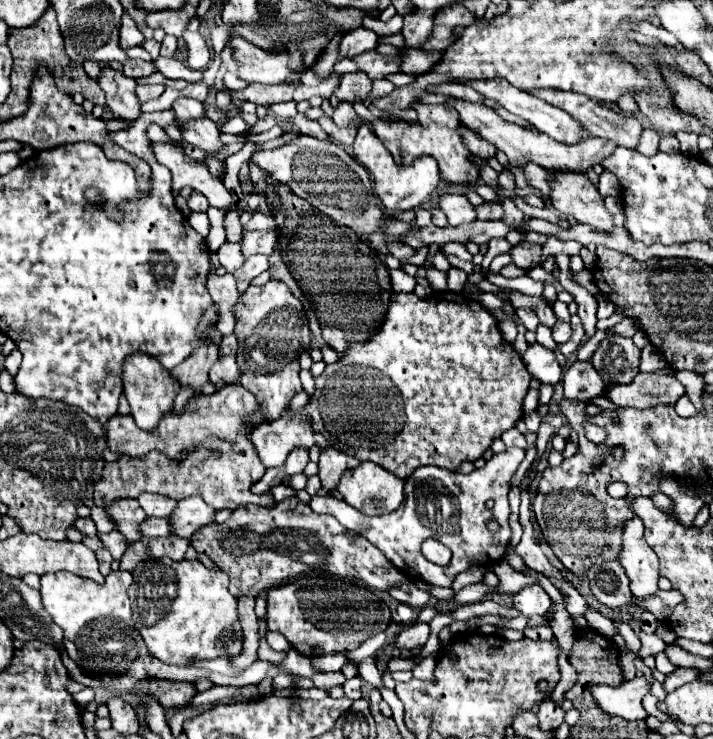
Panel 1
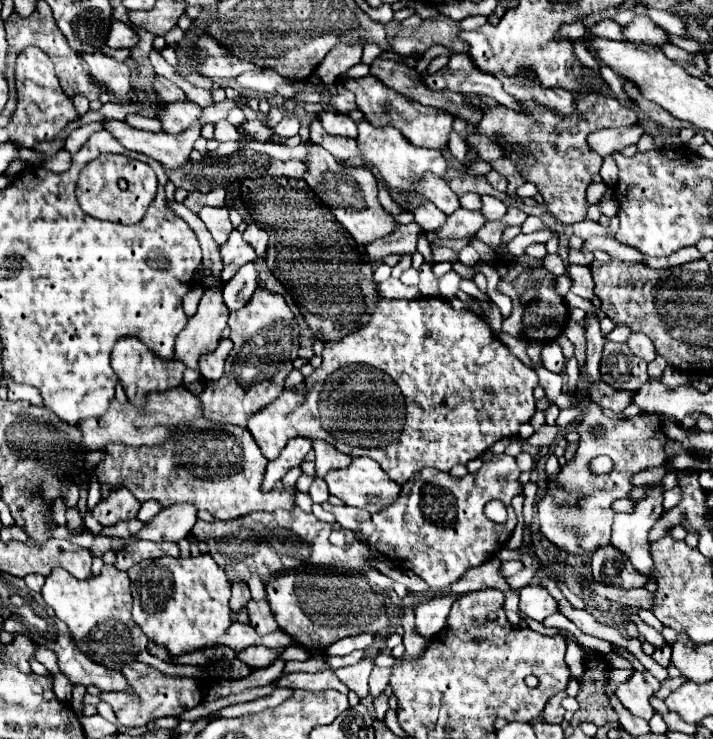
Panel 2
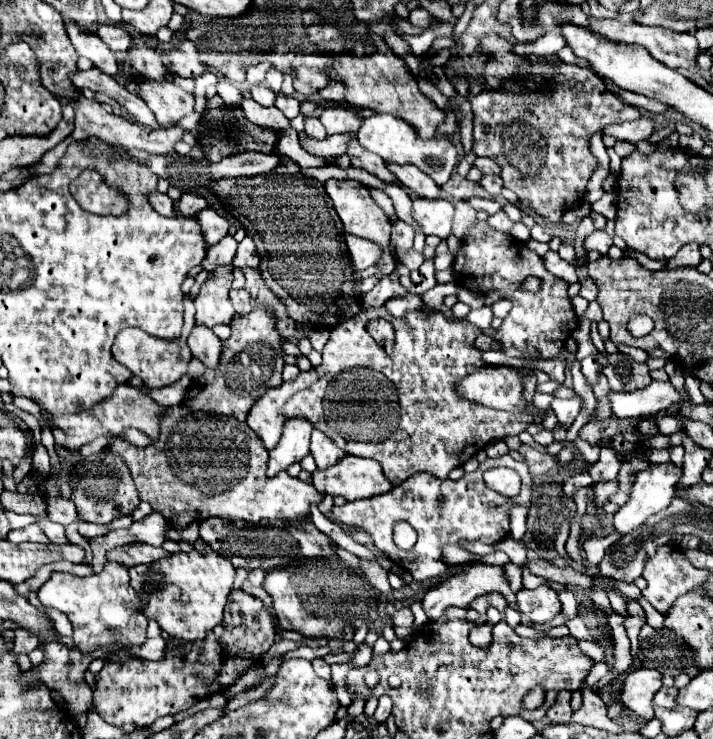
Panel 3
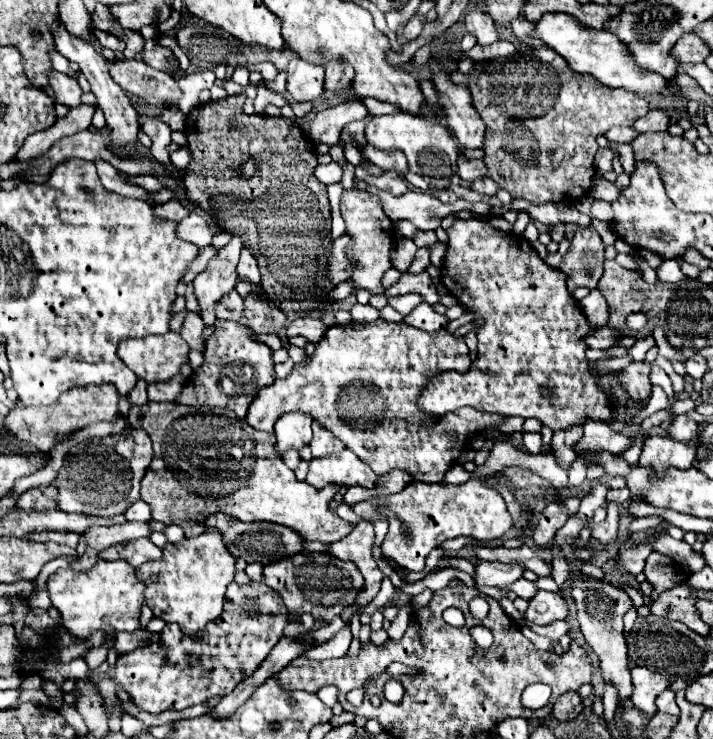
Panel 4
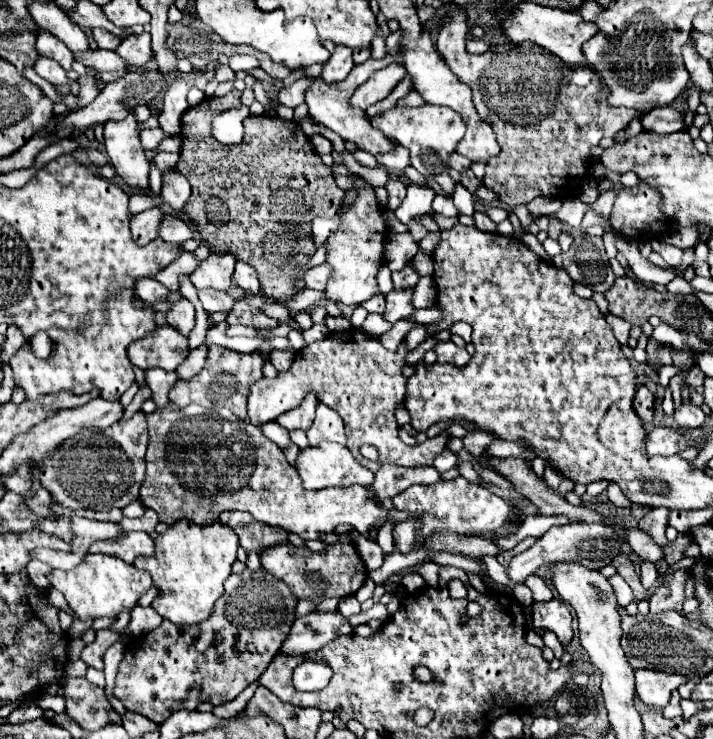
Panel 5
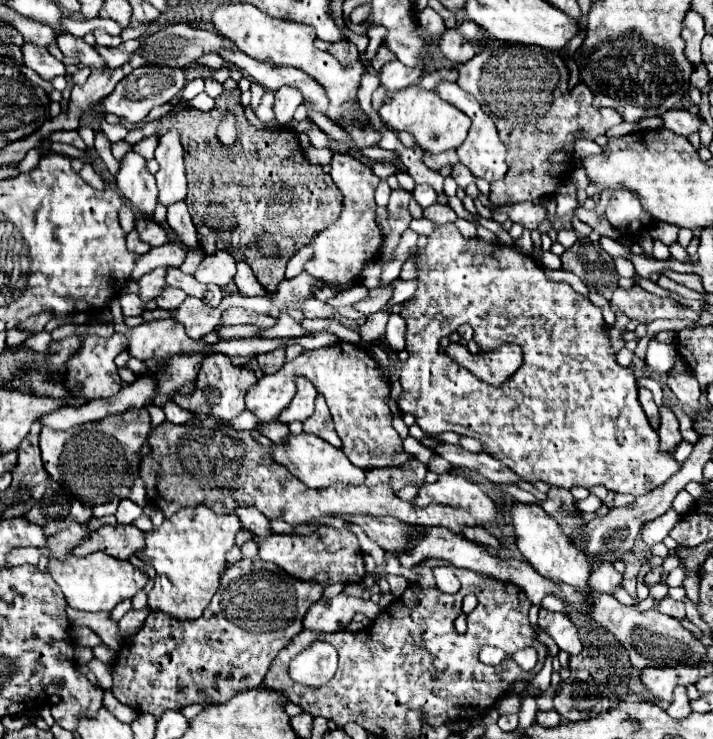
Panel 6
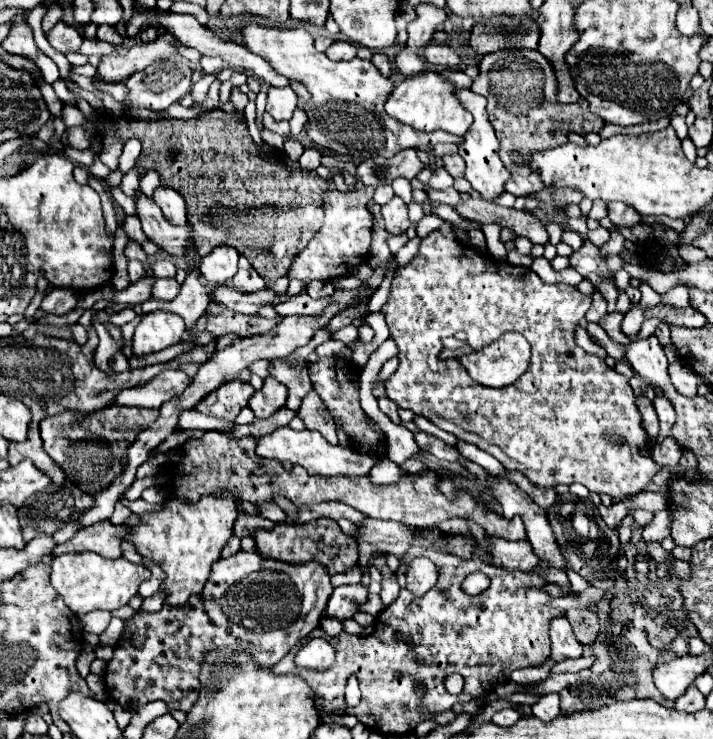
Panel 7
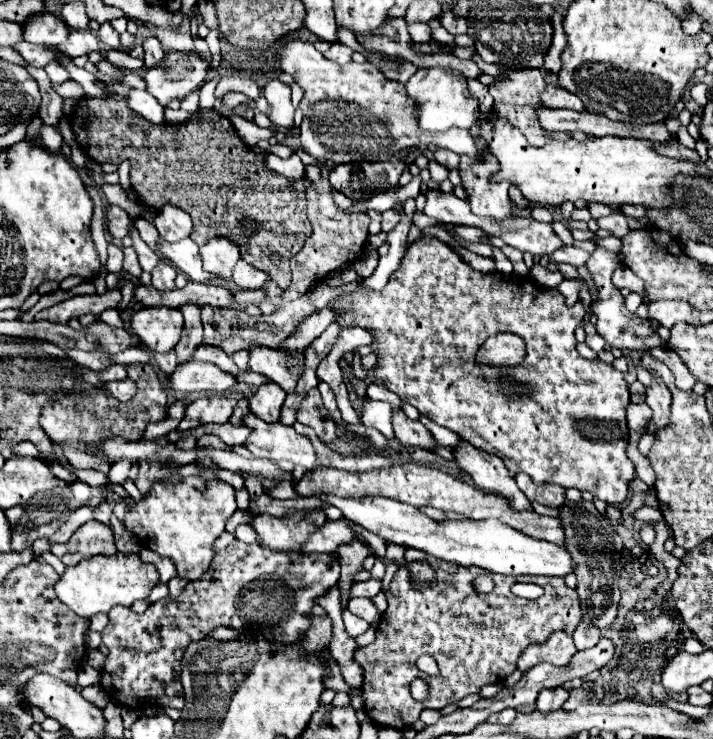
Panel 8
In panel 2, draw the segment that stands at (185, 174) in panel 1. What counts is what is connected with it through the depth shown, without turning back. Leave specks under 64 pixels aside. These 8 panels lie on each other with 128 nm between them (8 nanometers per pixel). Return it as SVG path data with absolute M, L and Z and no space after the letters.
M116 120L102 124L108 132L112 132L120 140L120 144L124 144L124 148L142 152L158 160L168 170L184 168L190 162L192 146L200 136L198 128L188 128L188 132L182 134L166 134L166 132L154 134L146 130L136 130L126 122L116 122Z

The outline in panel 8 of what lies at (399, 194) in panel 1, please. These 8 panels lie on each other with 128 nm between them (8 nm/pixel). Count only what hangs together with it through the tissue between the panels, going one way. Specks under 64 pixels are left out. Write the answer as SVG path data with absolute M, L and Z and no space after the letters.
M422 68L406 82L408 98L414 100L414 110L418 112L420 130L446 132L450 128L468 130L478 118L478 100L470 96L466 78L450 68Z

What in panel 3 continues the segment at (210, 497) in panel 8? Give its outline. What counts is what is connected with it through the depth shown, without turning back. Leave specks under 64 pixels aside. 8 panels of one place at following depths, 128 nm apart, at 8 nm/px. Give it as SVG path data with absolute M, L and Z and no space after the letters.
M196 550L172 554L148 566L130 568L132 588L142 600L142 612L174 640L194 642L204 640L206 634L220 624L228 594L234 584L234 566L214 550L198 554Z

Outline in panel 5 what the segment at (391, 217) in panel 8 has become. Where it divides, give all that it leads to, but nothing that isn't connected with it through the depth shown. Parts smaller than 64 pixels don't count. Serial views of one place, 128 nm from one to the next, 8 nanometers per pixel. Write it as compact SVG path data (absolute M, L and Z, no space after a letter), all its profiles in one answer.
M390 180L384 188L388 190L388 208L396 210L406 196L406 186L400 180Z

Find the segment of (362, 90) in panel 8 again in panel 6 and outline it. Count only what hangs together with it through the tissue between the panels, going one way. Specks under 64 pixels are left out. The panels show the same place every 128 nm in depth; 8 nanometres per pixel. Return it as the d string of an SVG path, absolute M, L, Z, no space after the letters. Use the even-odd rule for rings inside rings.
M220 4L220 6L216 6L216 10L212 14L212 24L220 36L232 40L248 56L252 56L256 60L270 60L276 66L292 66L292 68L300 68L300 70L308 72L328 92L328 100L330 100L328 116L332 120L336 120L338 124L342 124L342 128L353 126L348 133L358 148L378 144L380 134L376 130L372 130L372 126L366 122L364 112L360 108L356 108L356 112L352 112L352 106L344 106L350 100L356 100L356 94L360 88L360 76L366 70L366 66L356 62L350 68L344 68L330 52L318 50L314 46L316 32L312 26L298 24L298 22L284 20L284 18L274 18L274 16L268 16L266 12L262 12L260 8L246 6L246 4ZM344 116L356 116L356 124L352 124L352 120L344 120ZM362 124L364 124L364 129L360 129ZM354 126L358 126L358 128Z

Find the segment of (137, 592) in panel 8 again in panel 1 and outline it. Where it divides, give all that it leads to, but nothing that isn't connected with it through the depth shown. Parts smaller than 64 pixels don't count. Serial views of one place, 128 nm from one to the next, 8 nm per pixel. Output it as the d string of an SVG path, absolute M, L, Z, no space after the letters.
M72 572L44 574L40 580L44 610L64 630L64 648L78 666L92 666L98 658L106 658L104 662L108 664L118 664L146 656L144 640L134 628L130 600L126 594L128 586L132 584L130 572L110 572L106 576L106 584L96 584L94 580L80 578Z

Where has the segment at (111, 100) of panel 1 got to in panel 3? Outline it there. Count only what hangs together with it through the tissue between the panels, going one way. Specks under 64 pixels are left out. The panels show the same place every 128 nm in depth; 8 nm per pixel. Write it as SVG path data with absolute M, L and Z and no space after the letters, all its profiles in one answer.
M66 24L66 30L74 48L78 48L80 56L90 58L96 68L100 68L104 74L112 78L120 74L120 64L116 54L98 36L88 36L88 32L80 32L80 28L76 28L74 24Z

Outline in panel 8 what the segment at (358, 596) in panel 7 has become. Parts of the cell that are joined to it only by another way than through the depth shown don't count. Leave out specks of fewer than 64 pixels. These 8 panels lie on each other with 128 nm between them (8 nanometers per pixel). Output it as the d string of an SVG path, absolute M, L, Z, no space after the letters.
M366 580L366 582L354 582L350 588L350 598L354 596L368 596L374 598L380 592L380 580Z

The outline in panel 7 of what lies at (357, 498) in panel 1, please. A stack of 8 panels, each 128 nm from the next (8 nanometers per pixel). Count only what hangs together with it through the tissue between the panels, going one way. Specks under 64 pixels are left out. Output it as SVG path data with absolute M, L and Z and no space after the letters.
M288 426L278 428L268 436L262 436L258 440L256 452L262 458L274 458L274 460L280 460L280 462L298 464L298 466L306 468L306 472L310 476L324 476L324 478L332 478L332 476L350 476L350 478L366 476L370 472L370 468L374 464L378 464L378 460L368 460L366 456L356 456L356 452L352 452L352 448L328 444L324 440L324 436L320 436L320 432L312 432L312 430L296 432L296 430L288 428Z

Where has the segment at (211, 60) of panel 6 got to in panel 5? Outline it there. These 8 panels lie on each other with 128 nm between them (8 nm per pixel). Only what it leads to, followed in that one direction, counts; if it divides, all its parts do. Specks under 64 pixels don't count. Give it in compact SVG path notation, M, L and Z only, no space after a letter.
M230 56L230 62L228 62L228 66L234 70L234 72L238 72L238 70L252 70L252 68L258 68L260 64L258 64L258 60L256 58L252 58L252 56Z

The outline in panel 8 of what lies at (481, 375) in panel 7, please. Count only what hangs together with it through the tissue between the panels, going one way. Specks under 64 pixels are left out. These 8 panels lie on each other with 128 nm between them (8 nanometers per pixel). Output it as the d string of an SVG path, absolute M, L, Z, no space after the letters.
M496 334L484 342L476 354L476 364L490 364L496 368L518 366L526 358L526 344L518 334Z

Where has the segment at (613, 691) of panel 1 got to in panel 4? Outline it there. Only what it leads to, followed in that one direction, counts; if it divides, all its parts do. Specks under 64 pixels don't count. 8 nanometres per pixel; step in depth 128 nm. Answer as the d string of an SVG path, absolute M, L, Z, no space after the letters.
M636 666L632 668L632 684L634 684L634 692L630 696L630 702L634 704L634 708L646 712L646 714L656 714L656 696L668 688L668 680L658 674L658 672L650 672L644 666Z

